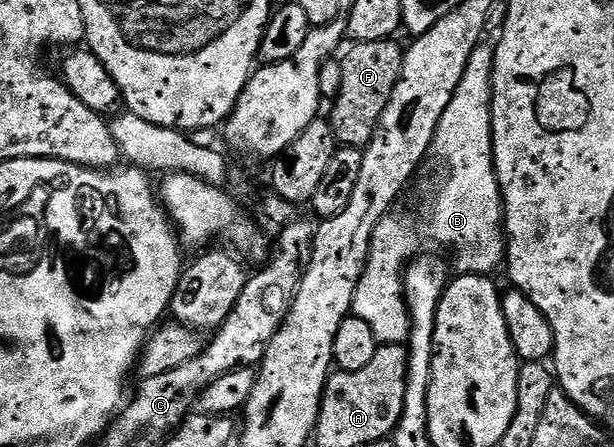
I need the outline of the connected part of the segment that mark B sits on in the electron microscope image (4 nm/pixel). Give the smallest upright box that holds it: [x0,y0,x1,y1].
[353,44,506,346]

